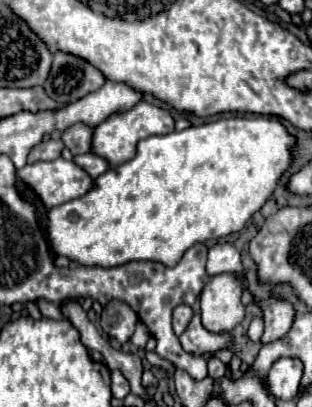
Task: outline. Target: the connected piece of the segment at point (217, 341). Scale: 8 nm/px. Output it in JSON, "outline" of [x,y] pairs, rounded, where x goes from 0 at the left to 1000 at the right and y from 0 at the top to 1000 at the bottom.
{"outline":[[[628,771],[609,789],[603,811],[577,826],[577,845],[609,870],[686,870],[699,860],[737,855],[750,840],[737,816],[654,816],[654,801],[641,791],[641,774]]]}

